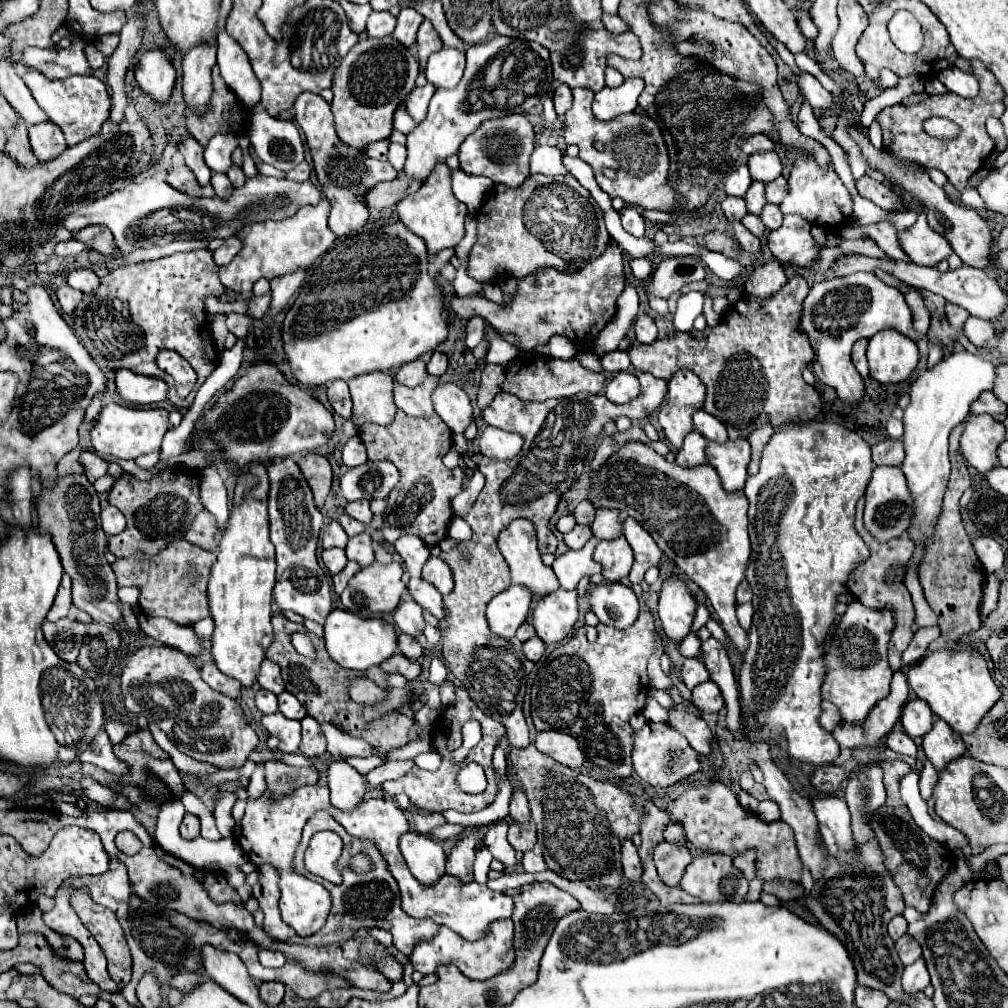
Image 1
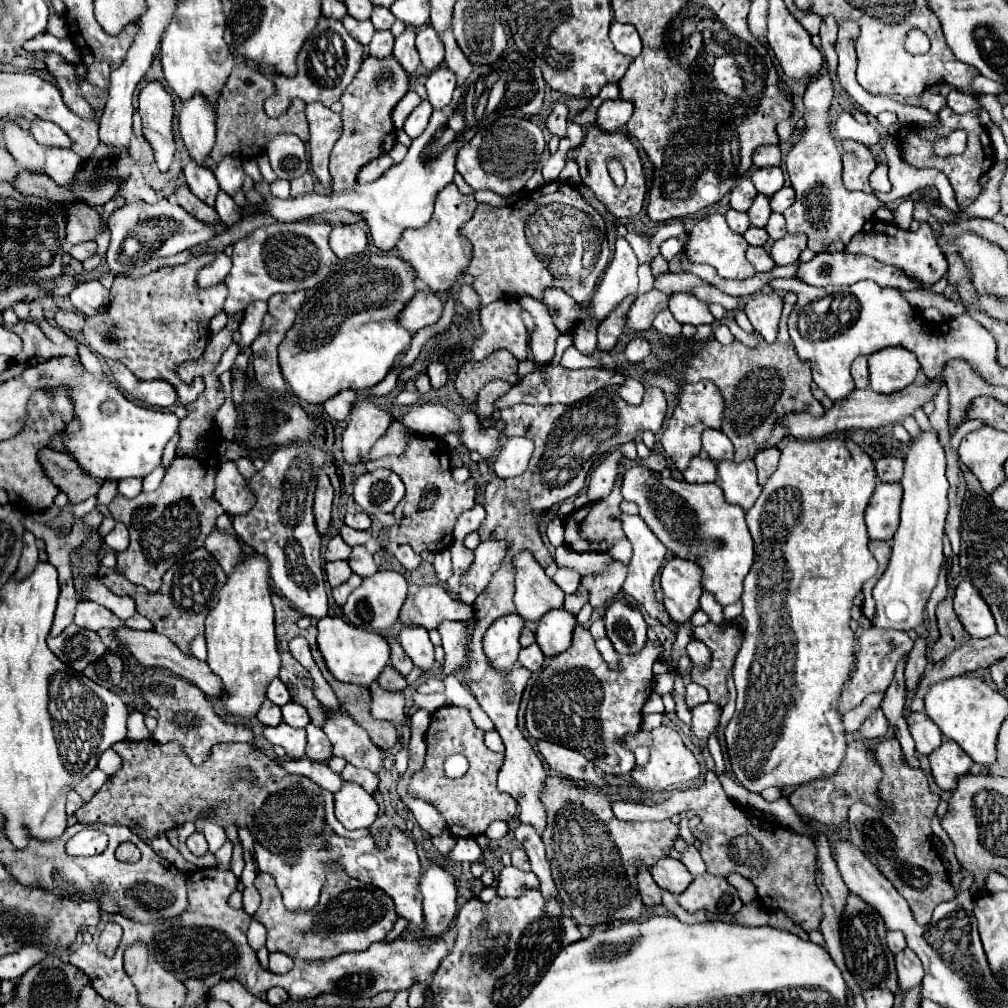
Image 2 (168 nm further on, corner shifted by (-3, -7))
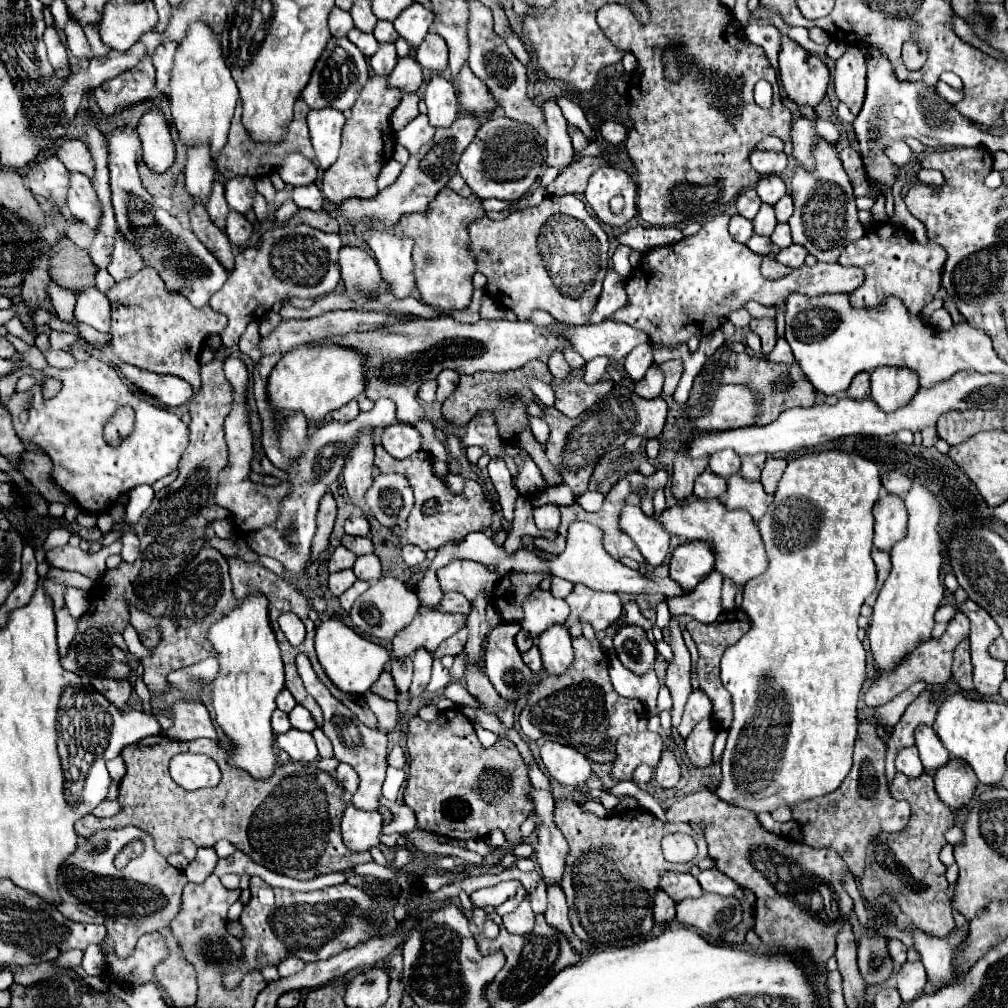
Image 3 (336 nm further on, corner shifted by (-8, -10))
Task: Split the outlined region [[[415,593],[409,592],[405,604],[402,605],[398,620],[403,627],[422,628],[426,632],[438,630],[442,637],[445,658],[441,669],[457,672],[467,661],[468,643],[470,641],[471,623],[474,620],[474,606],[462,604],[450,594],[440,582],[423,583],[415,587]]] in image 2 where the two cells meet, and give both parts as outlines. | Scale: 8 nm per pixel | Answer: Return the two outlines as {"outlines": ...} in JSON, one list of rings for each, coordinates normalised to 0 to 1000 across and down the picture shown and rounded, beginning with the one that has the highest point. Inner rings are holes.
{"outlines":[[[[437,577],[420,578],[406,587],[395,615],[400,622],[435,625],[439,616],[469,618],[470,601],[458,599]]],[[[439,616],[435,623],[438,632],[441,653],[438,664],[453,667],[463,656],[467,618],[459,616]]]]}

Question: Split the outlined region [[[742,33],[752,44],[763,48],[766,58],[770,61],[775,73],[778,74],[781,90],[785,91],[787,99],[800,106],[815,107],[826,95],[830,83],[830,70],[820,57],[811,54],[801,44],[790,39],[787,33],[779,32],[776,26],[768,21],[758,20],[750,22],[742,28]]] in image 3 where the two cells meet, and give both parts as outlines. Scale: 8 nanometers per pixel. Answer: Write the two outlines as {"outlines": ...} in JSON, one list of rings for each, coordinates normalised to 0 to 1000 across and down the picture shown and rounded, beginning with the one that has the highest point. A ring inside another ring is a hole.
{"outlines":[[[[752,20],[744,22],[736,28],[736,33],[746,44],[751,44],[757,48],[760,58],[764,61],[769,72],[773,72],[772,53],[775,43],[775,32],[770,26],[762,21]]],[[[775,33],[773,59],[773,84],[779,90],[781,98],[794,105],[809,106],[819,94],[823,82],[823,69],[813,57],[805,54],[795,44],[784,39],[781,33]]]]}

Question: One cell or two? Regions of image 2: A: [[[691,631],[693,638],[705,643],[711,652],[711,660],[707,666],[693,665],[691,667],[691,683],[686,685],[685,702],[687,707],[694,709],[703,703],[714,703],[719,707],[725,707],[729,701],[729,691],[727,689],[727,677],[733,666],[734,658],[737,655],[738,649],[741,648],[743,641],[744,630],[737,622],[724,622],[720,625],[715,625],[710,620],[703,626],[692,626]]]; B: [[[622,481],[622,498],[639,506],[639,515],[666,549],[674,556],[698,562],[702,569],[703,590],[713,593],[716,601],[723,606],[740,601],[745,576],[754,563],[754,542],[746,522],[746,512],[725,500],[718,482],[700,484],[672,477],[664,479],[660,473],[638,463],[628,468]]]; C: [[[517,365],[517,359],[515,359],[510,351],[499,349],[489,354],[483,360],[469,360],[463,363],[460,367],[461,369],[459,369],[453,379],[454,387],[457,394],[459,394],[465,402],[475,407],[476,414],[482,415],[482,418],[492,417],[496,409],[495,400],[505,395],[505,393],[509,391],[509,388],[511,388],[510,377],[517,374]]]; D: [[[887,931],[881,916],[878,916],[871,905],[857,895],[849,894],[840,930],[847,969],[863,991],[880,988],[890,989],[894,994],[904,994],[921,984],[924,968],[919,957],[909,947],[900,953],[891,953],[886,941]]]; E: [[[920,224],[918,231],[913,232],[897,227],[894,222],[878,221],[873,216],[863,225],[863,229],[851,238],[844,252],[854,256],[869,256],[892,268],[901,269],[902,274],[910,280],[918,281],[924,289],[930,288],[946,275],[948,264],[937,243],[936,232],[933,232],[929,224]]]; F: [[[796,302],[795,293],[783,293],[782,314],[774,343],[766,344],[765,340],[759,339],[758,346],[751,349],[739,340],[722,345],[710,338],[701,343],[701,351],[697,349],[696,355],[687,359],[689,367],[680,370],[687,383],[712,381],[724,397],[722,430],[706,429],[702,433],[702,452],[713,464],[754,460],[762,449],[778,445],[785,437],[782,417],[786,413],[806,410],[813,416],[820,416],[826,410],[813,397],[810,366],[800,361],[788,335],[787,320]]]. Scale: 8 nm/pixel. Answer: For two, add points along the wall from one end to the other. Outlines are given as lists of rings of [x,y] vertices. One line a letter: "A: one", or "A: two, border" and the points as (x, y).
A: two, border (691, 682), (700, 684), (707, 691), (709, 701)
B: one
C: two, border (509, 382), (501, 378), (487, 382), (478, 391), (475, 406)
D: two, border (894, 954), (896, 973), (898, 991)
E: one
F: two, border (722, 430), (733, 445), (734, 459)

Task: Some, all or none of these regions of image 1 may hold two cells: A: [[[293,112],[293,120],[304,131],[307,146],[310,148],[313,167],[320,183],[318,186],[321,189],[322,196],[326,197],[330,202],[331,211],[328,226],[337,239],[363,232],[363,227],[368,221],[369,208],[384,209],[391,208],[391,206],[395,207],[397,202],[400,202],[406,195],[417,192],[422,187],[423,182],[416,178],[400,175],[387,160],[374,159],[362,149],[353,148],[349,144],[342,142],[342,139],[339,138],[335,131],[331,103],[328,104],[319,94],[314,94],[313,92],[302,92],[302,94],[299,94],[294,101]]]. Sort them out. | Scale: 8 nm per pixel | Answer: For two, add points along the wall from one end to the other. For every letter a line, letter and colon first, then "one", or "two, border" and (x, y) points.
A: two, border (400, 175), (394, 179), (376, 183), (365, 194), (365, 202), (369, 207)

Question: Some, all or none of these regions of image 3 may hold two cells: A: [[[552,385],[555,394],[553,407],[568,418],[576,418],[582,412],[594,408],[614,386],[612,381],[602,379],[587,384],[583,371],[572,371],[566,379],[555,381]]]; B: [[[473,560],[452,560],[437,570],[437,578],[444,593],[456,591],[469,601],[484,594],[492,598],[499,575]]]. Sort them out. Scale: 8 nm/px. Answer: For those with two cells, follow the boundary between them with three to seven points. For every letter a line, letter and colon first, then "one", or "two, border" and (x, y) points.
A: one
B: one

